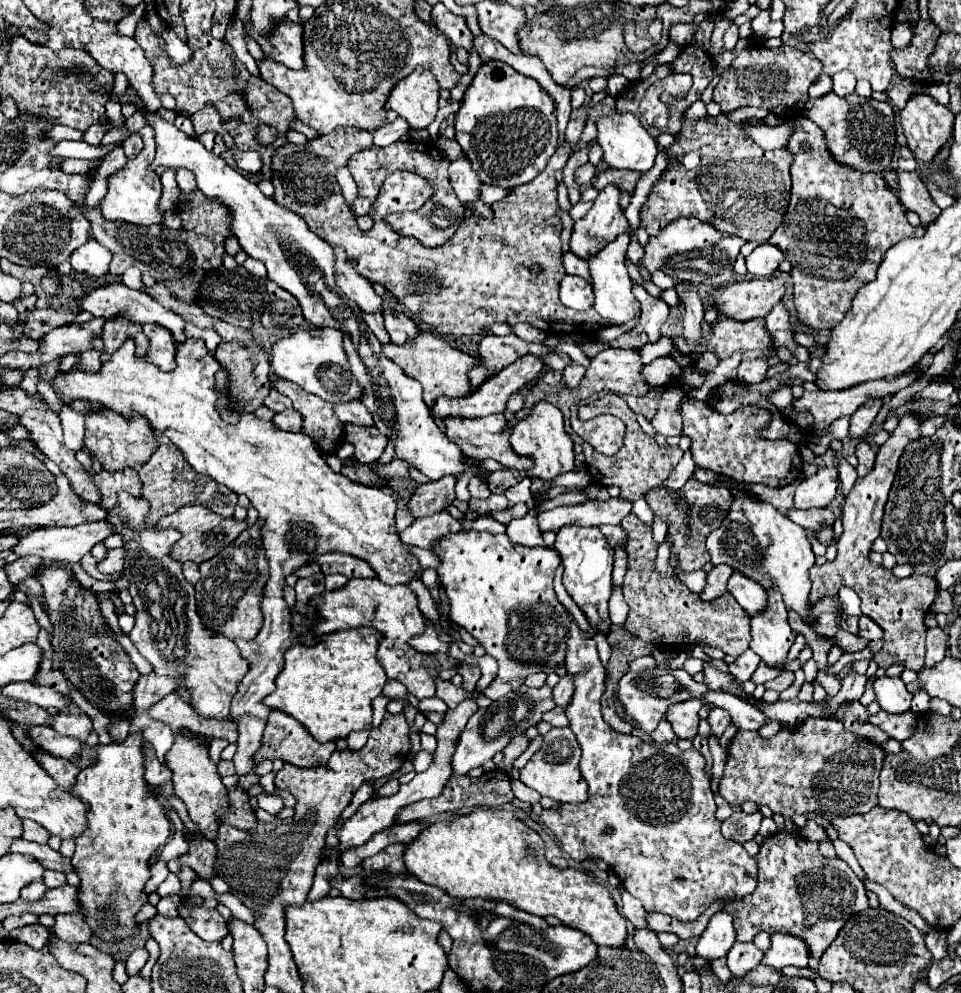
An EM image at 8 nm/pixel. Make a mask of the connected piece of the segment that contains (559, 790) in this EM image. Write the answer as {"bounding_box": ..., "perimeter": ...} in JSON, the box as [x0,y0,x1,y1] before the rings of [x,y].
{"bounding_box":[521,727,589,803],"perimeter":[[[553,727],[549,733],[545,733],[541,749],[521,769],[521,781],[527,787],[559,803],[583,803],[587,801],[589,795],[587,795],[587,783],[579,771],[579,759],[581,759],[581,747],[573,731],[569,727]]]}

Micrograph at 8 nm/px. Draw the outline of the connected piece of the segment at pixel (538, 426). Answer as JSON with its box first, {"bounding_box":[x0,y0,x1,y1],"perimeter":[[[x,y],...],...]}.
{"bounding_box":[511,401,575,481],"perimeter":[[[537,401],[529,409],[529,415],[525,419],[521,419],[513,427],[511,445],[513,445],[513,449],[517,453],[527,455],[527,457],[533,457],[533,463],[535,465],[533,465],[533,469],[527,471],[527,477],[539,477],[543,481],[549,481],[549,479],[557,477],[559,473],[565,473],[565,471],[575,469],[575,465],[573,465],[573,459],[575,459],[573,441],[569,437],[569,433],[565,431],[563,413],[555,405],[551,405],[547,401]]]}

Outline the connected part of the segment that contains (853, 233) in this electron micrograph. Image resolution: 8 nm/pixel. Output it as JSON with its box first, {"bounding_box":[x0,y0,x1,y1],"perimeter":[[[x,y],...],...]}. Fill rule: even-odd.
{"bounding_box":[769,115,923,329],"perimeter":[[[805,115],[797,117],[791,133],[791,203],[783,217],[783,227],[779,227],[769,243],[781,245],[787,261],[791,261],[791,279],[795,287],[795,307],[799,311],[799,321],[809,325],[811,329],[831,329],[835,327],[851,309],[851,301],[855,293],[875,279],[875,273],[881,265],[881,259],[889,247],[907,237],[921,237],[923,227],[913,227],[905,219],[905,207],[895,199],[895,195],[887,189],[883,177],[857,173],[855,169],[841,169],[825,149],[825,139],[821,129],[807,119]],[[813,253],[827,255],[831,259],[809,259]]]}

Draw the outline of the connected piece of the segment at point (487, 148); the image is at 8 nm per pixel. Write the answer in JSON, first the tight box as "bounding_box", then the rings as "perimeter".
{"bounding_box":[455,61,557,187],"perimeter":[[[487,61],[475,73],[455,117],[455,139],[483,183],[517,187],[541,173],[557,149],[555,101],[541,85],[501,61]]]}

